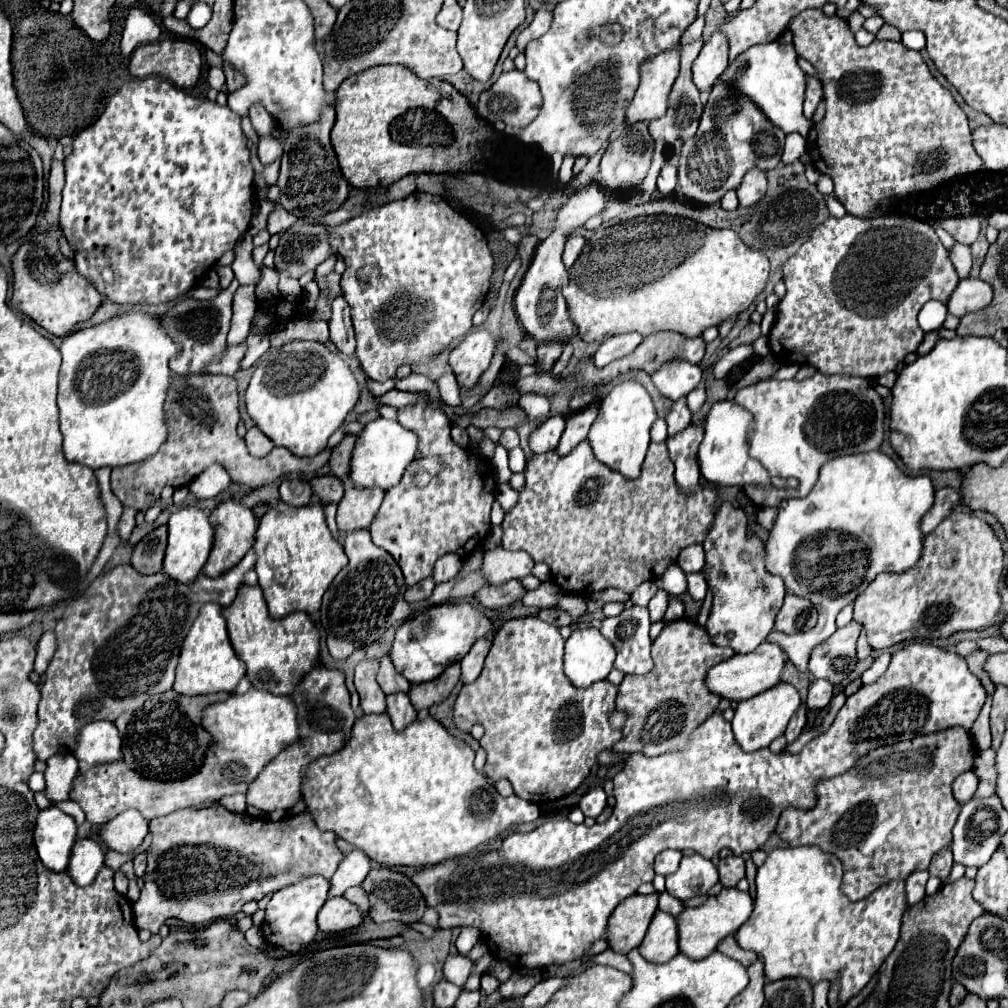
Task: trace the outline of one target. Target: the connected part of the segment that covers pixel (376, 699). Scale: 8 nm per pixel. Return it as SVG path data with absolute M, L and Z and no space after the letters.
M367 658L355 666L355 688L361 698L361 708L365 714L383 714L385 712L385 694L379 688L375 676L379 670L377 658Z

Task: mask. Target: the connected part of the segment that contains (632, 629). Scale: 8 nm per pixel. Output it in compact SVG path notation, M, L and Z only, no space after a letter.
M641 608L623 610L615 618L605 618L601 634L617 650L615 668L625 674L647 674L653 668L649 612Z

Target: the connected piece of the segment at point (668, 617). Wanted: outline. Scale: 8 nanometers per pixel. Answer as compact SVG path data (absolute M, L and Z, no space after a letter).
M671 598L671 600L669 600L669 608L667 608L667 612L665 612L663 622L671 622L671 620L675 620L675 618L683 618L683 612L685 612L685 606L683 606L679 600Z

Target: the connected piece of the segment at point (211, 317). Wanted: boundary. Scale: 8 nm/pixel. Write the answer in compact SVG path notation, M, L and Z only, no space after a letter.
M234 278L229 288L221 290L221 294L215 300L201 302L201 300L185 298L183 302L169 308L167 314L161 316L163 326L169 332L169 336L183 344L183 352L169 362L171 372L175 372L177 376L207 374L207 366L221 360L221 356L227 348L227 332L229 332L229 322L231 322L231 302L233 302L233 294L239 286L239 282Z

